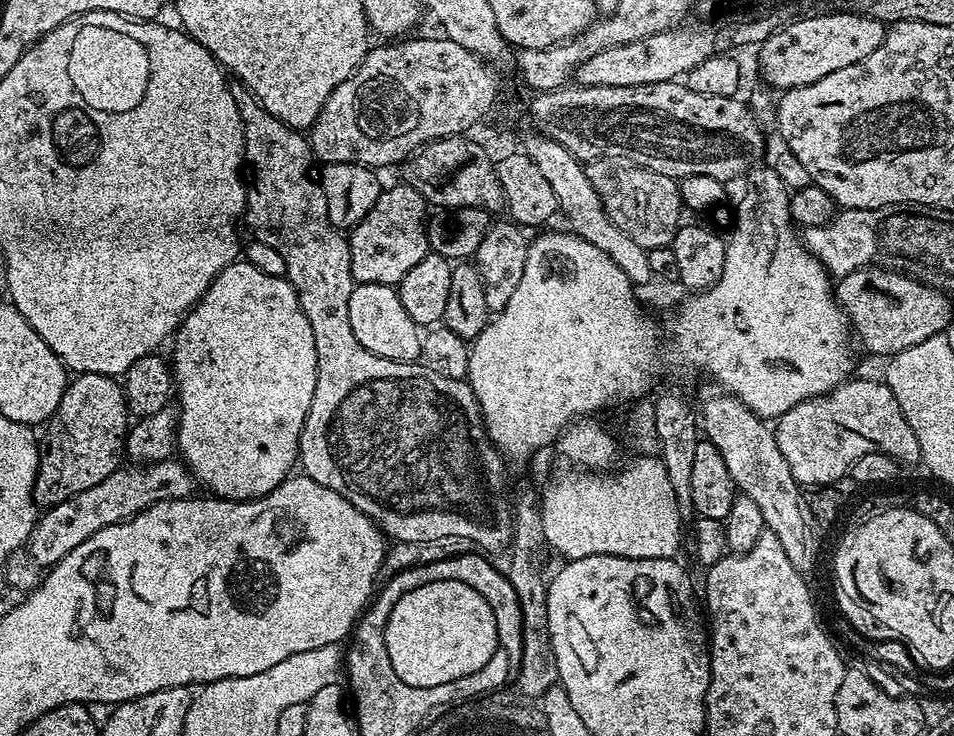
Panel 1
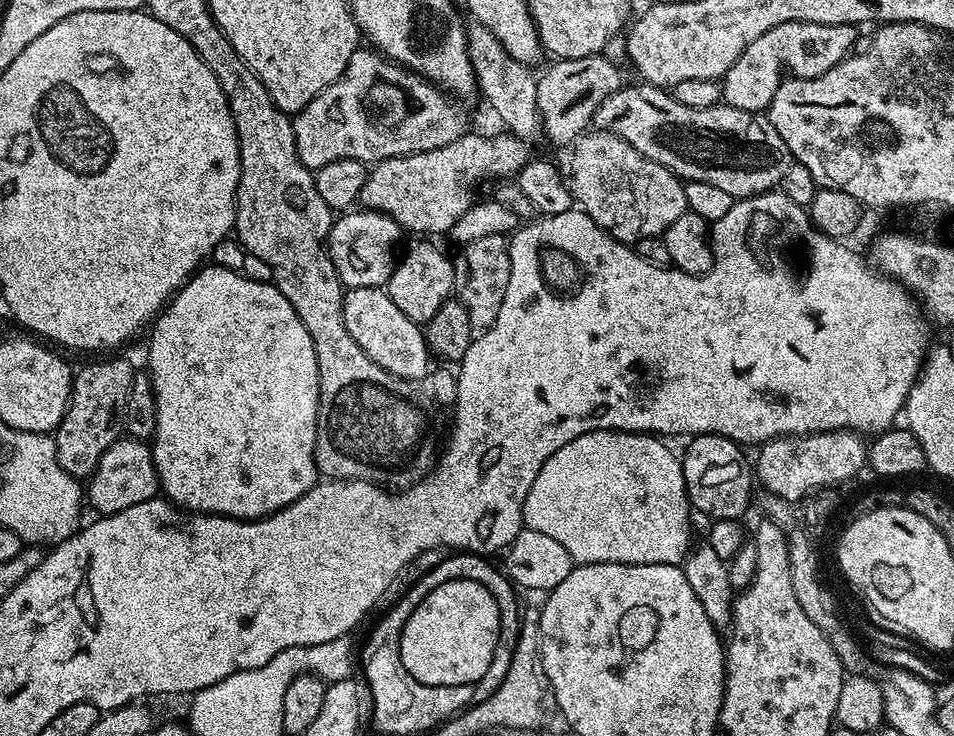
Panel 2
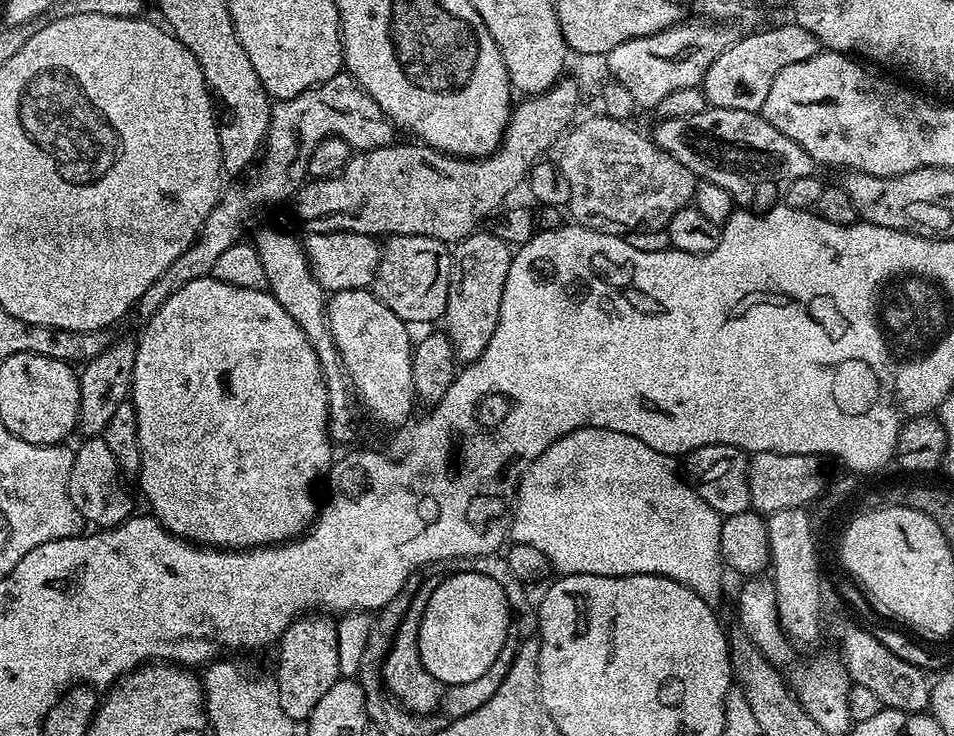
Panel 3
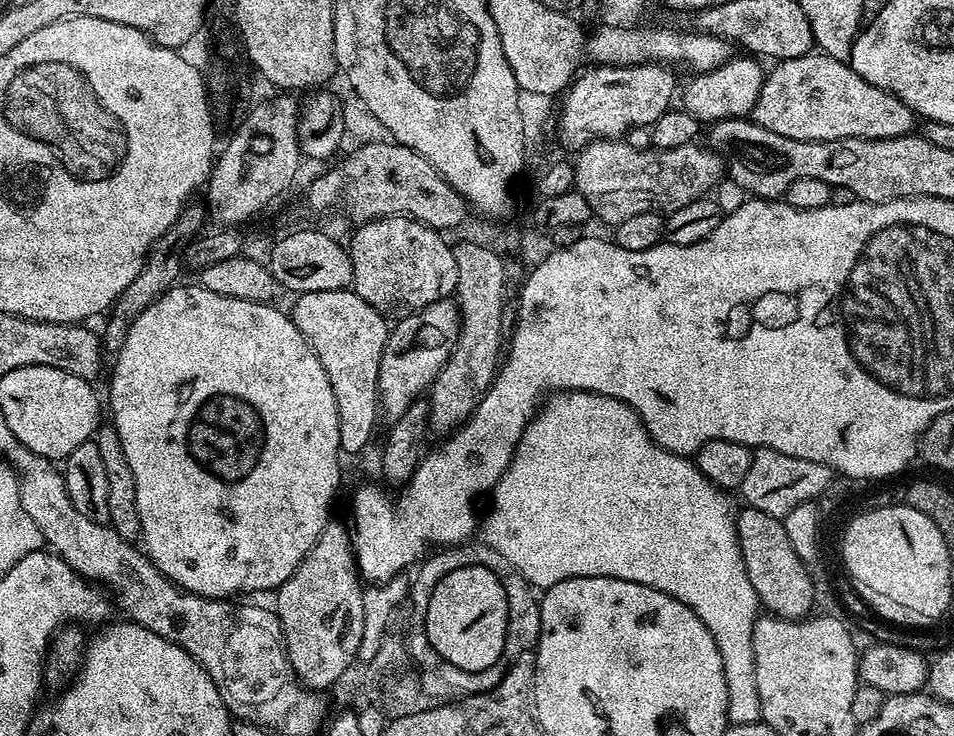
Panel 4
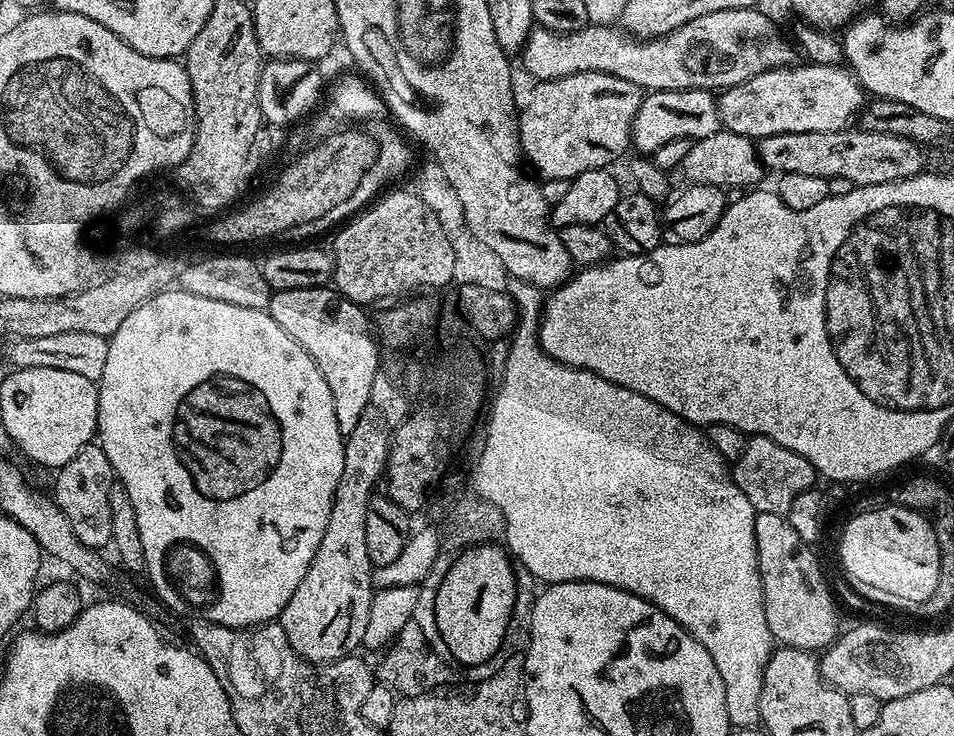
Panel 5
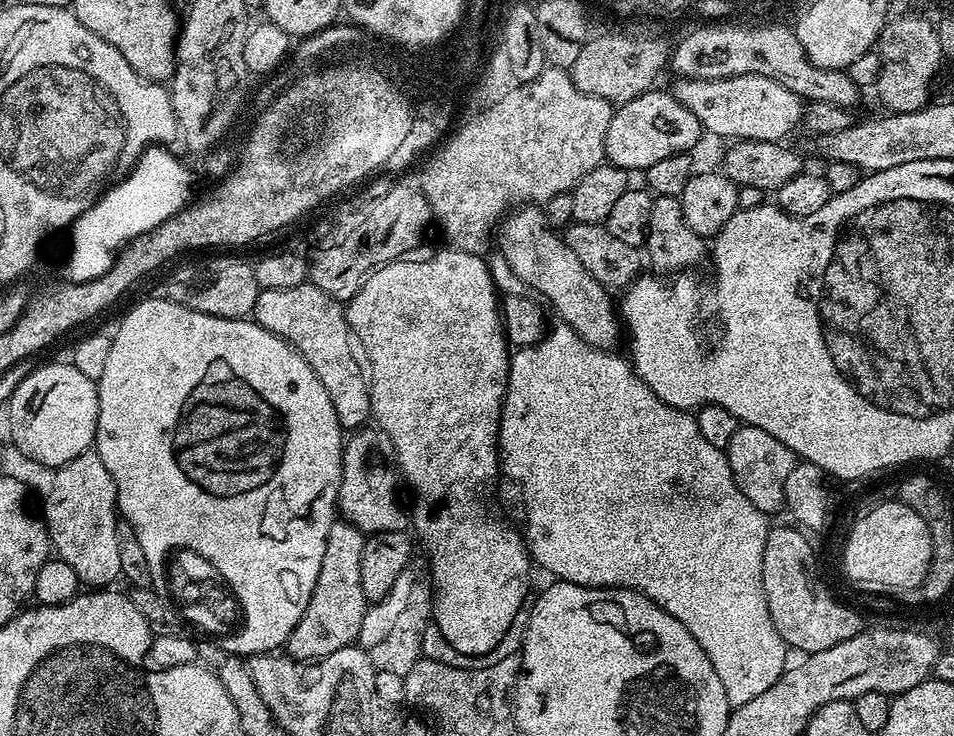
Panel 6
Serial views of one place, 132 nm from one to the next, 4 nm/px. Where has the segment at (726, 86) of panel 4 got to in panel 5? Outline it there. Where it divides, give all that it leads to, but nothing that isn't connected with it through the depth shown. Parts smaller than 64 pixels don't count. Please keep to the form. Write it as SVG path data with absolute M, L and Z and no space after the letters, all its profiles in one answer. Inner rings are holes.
M690 88L686 92L648 92L641 99L640 109L632 123L630 141L637 153L651 154L658 146L666 146L666 142L674 142L674 138L686 138L698 141L710 134L721 131L720 106L717 97L703 88Z

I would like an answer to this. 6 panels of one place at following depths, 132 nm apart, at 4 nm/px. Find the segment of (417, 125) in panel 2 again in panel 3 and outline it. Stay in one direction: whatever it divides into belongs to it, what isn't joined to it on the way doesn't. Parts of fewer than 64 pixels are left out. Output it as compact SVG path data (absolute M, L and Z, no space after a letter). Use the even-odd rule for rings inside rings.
M344 70L318 86L299 92L294 98L275 101L268 135L264 137L262 155L251 173L253 176L245 184L232 184L229 188L227 185L221 191L220 201L214 210L210 210L206 222L196 233L196 240L182 254L178 254L162 278L158 278L158 282L154 282L154 286L149 286L146 294L142 294L134 309L135 315L140 315L141 321L147 322L158 314L162 302L166 302L170 294L178 294L182 286L210 276L219 256L241 239L240 227L247 222L248 215L255 208L263 204L276 204L287 196L288 199L295 197L308 176L310 156L314 154L314 146L318 146L318 142L337 136L354 150L367 150L386 147L397 139L396 135L397 129L376 105L374 98L370 98L367 90Z

